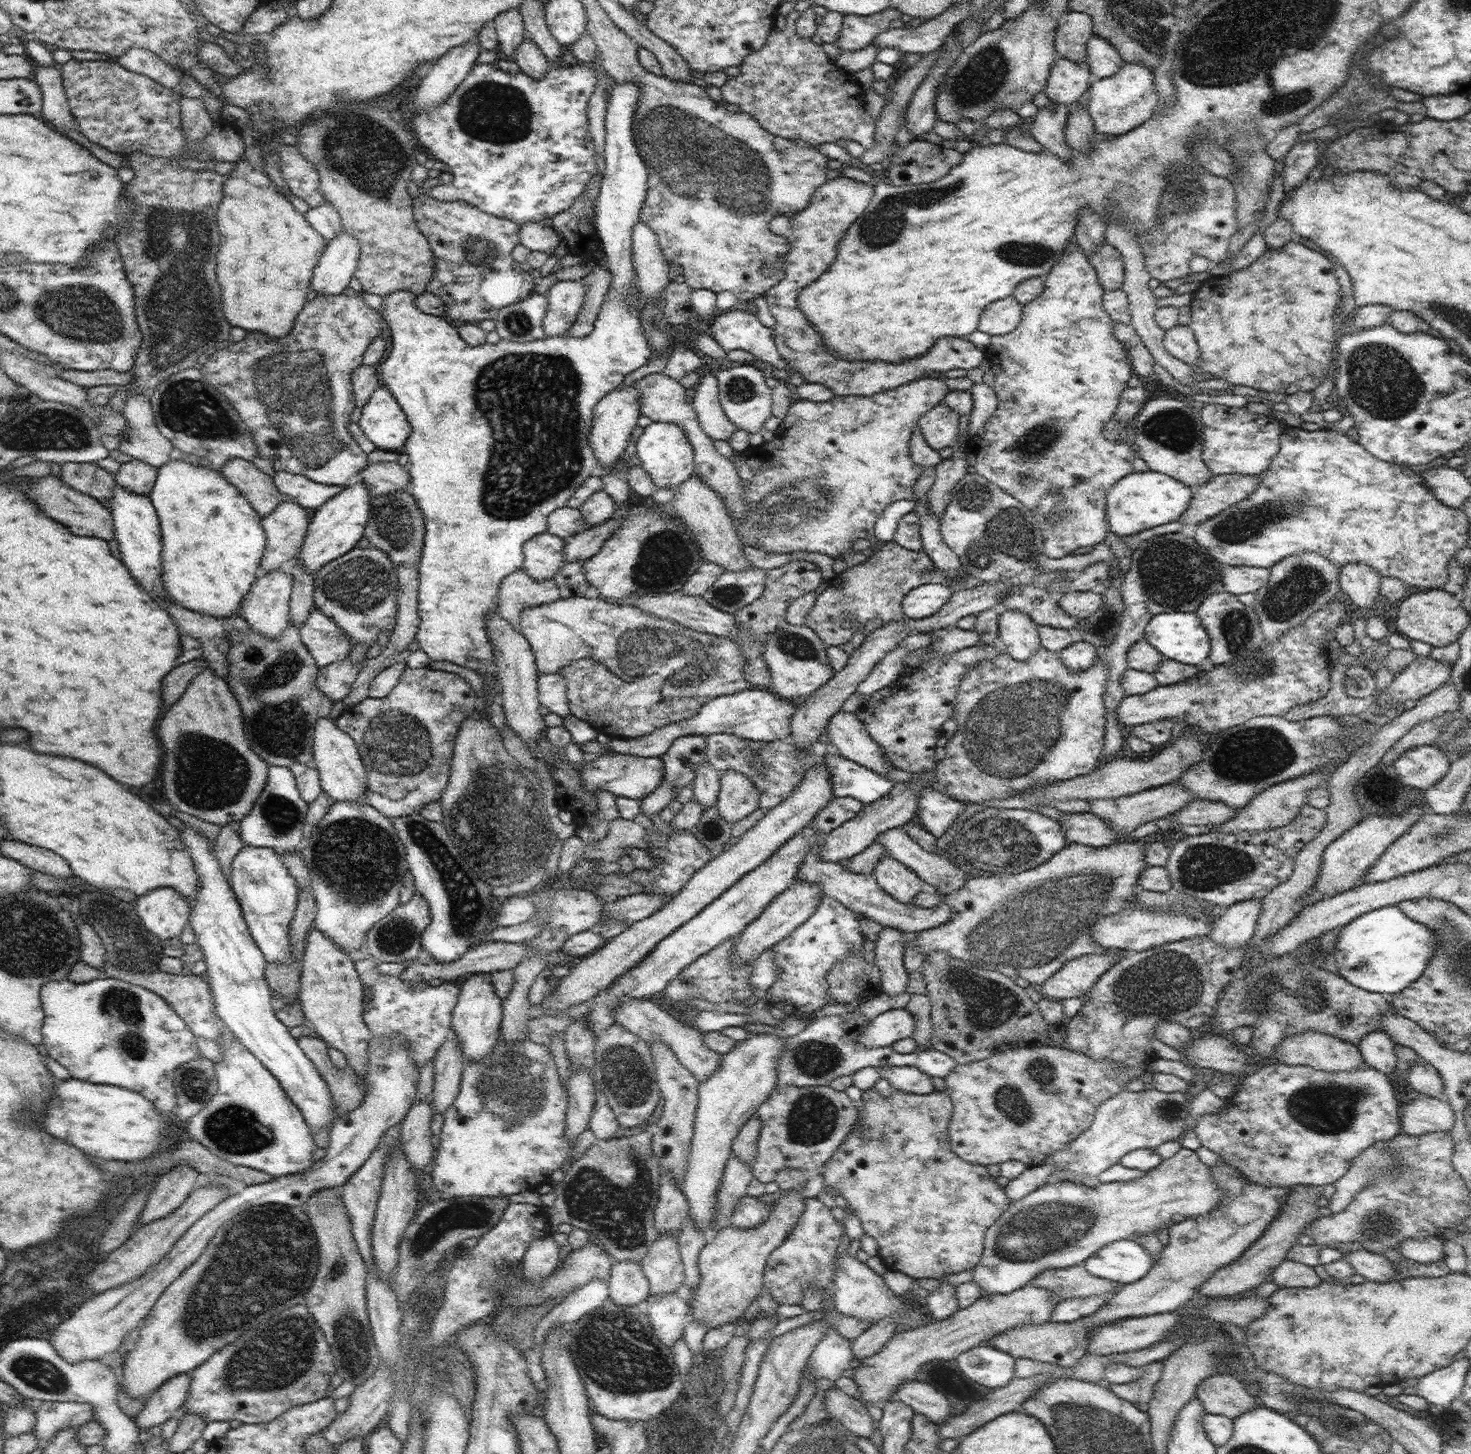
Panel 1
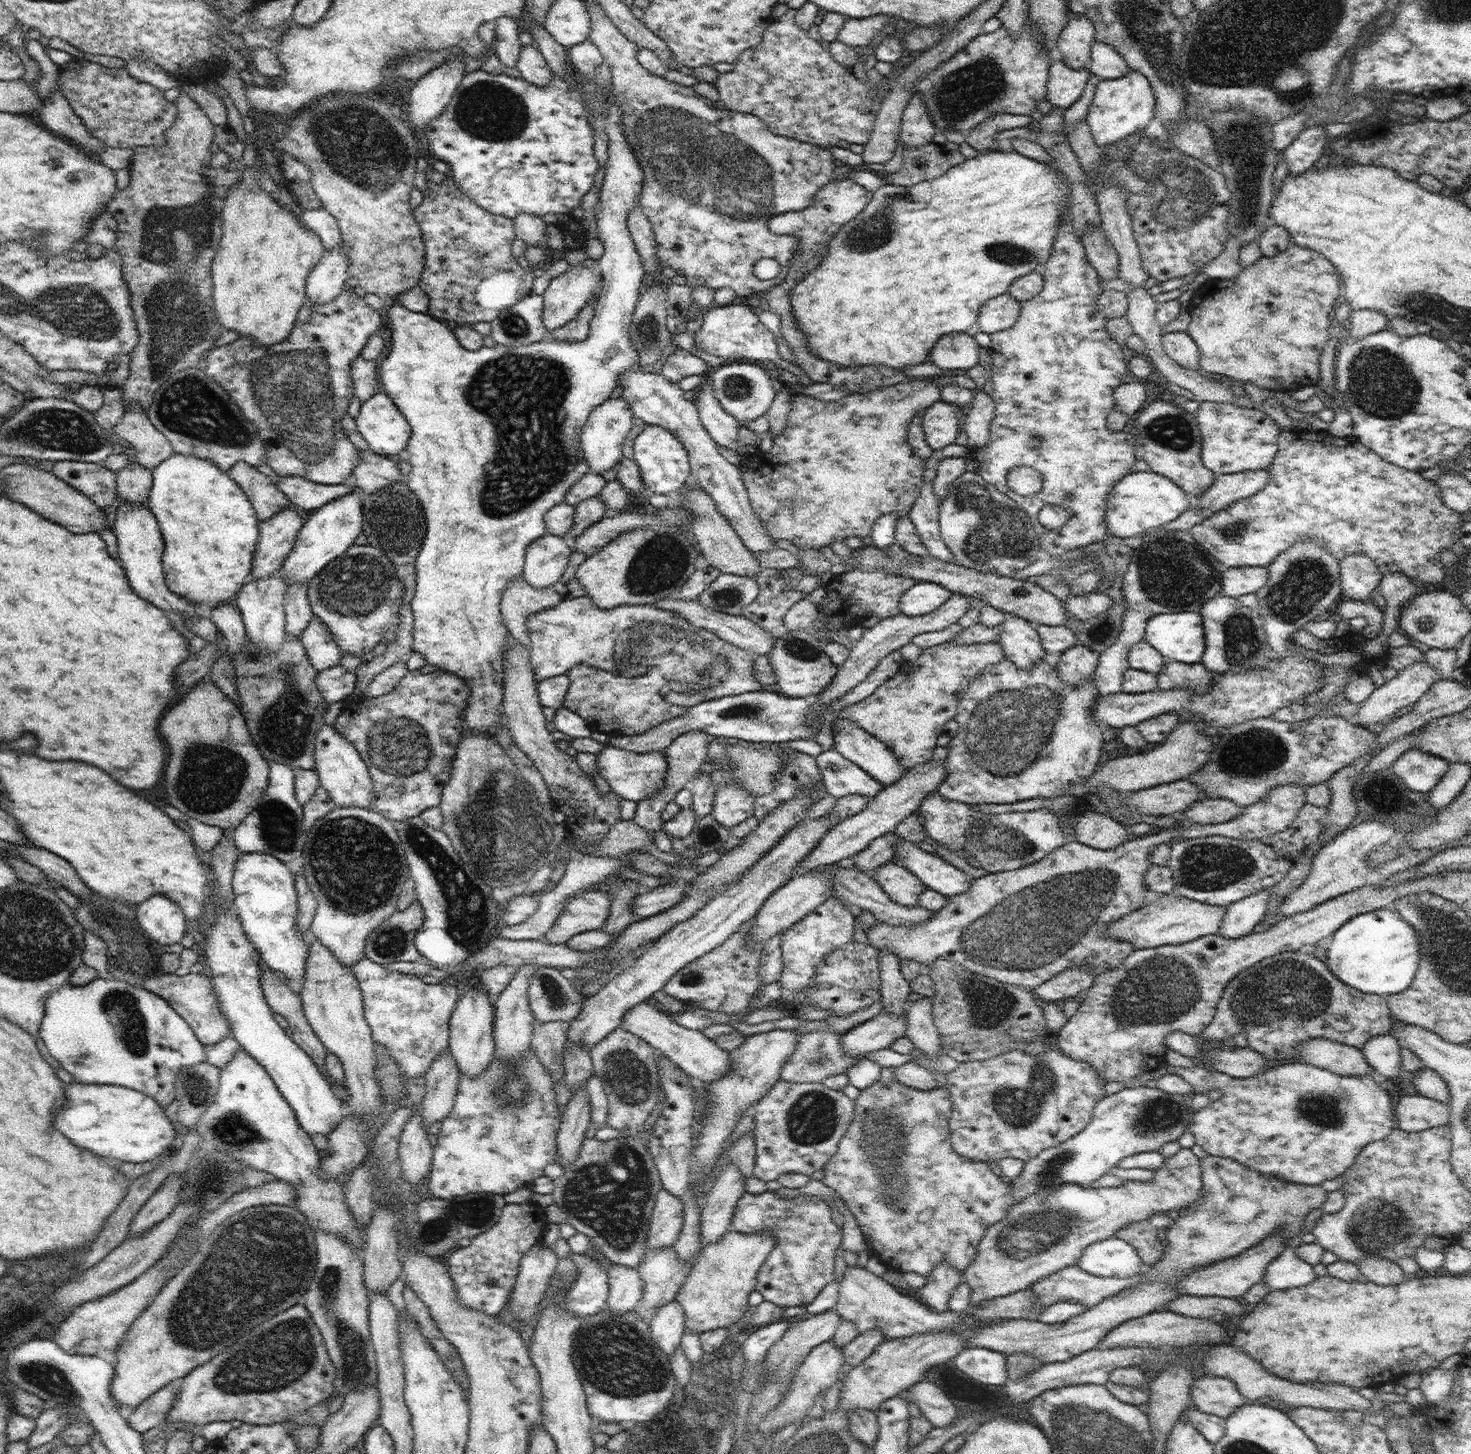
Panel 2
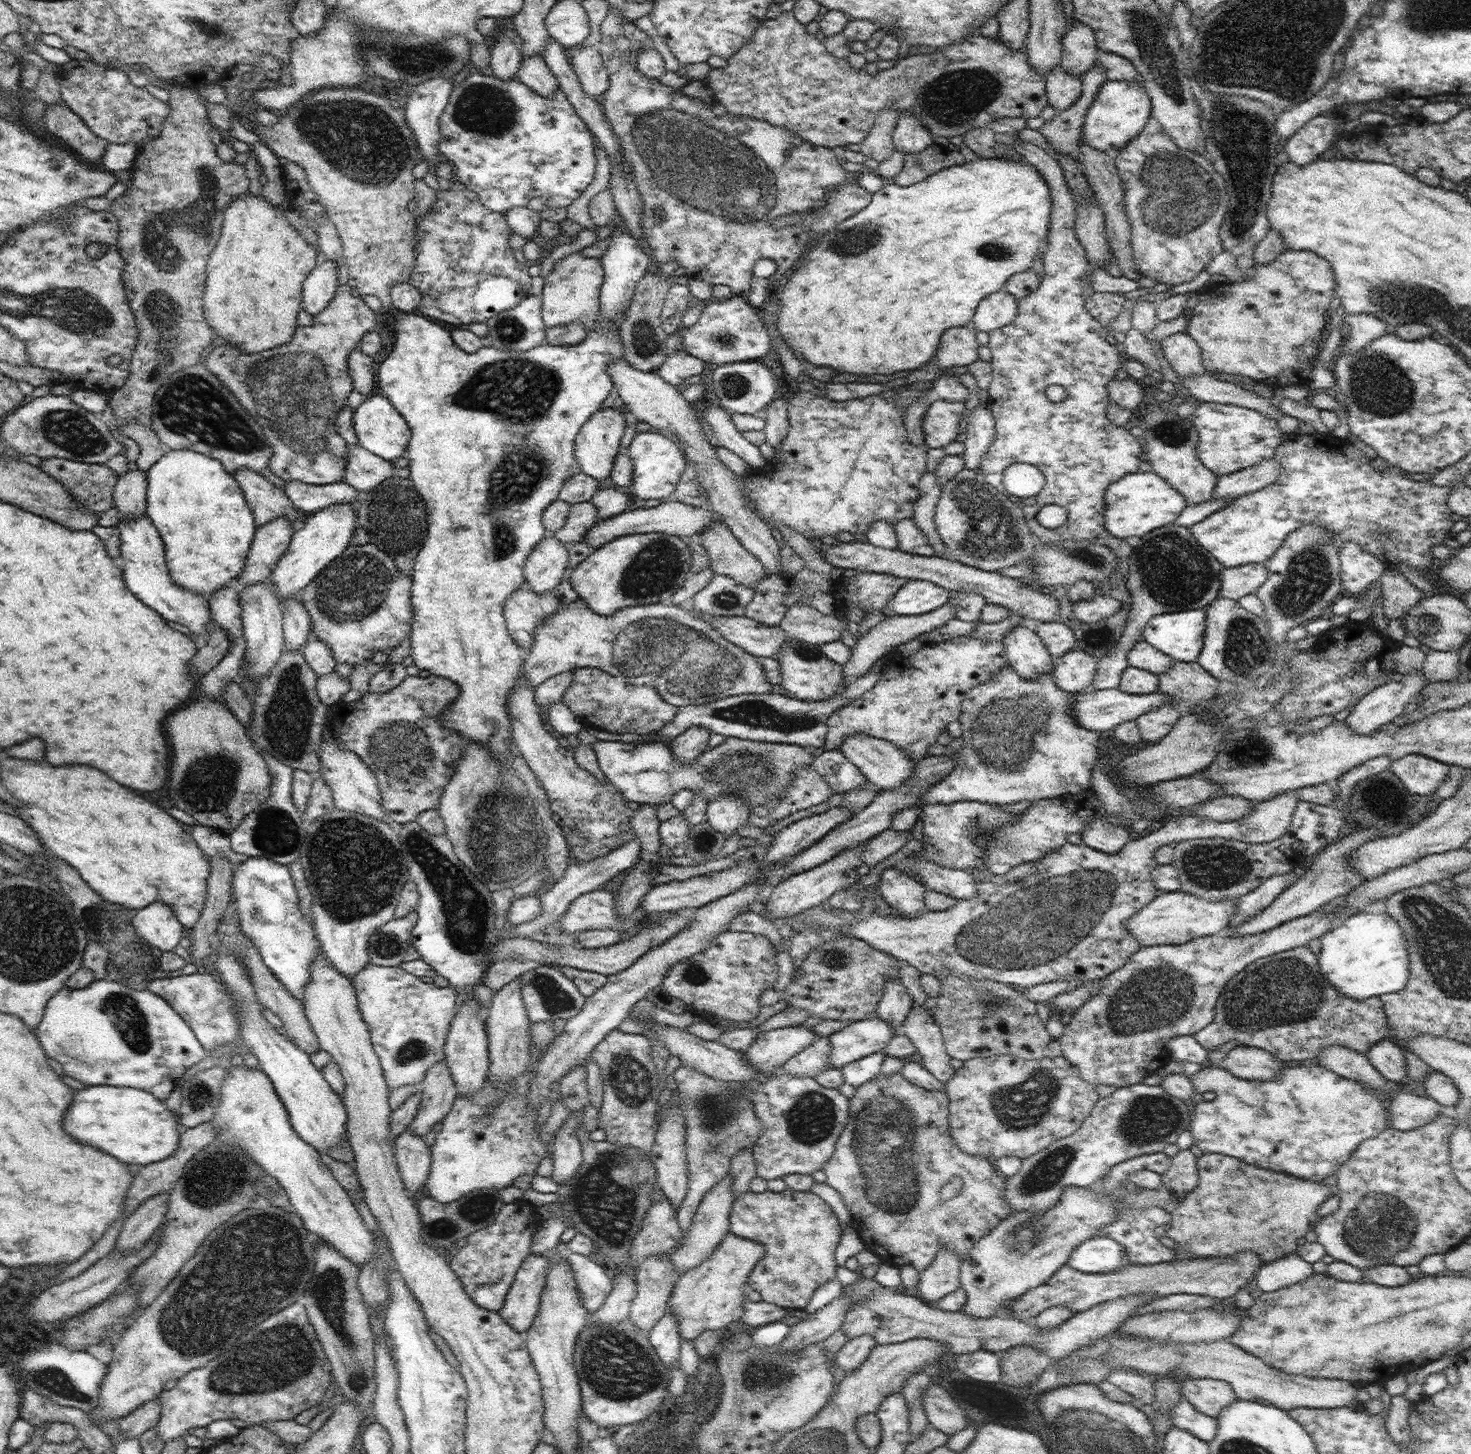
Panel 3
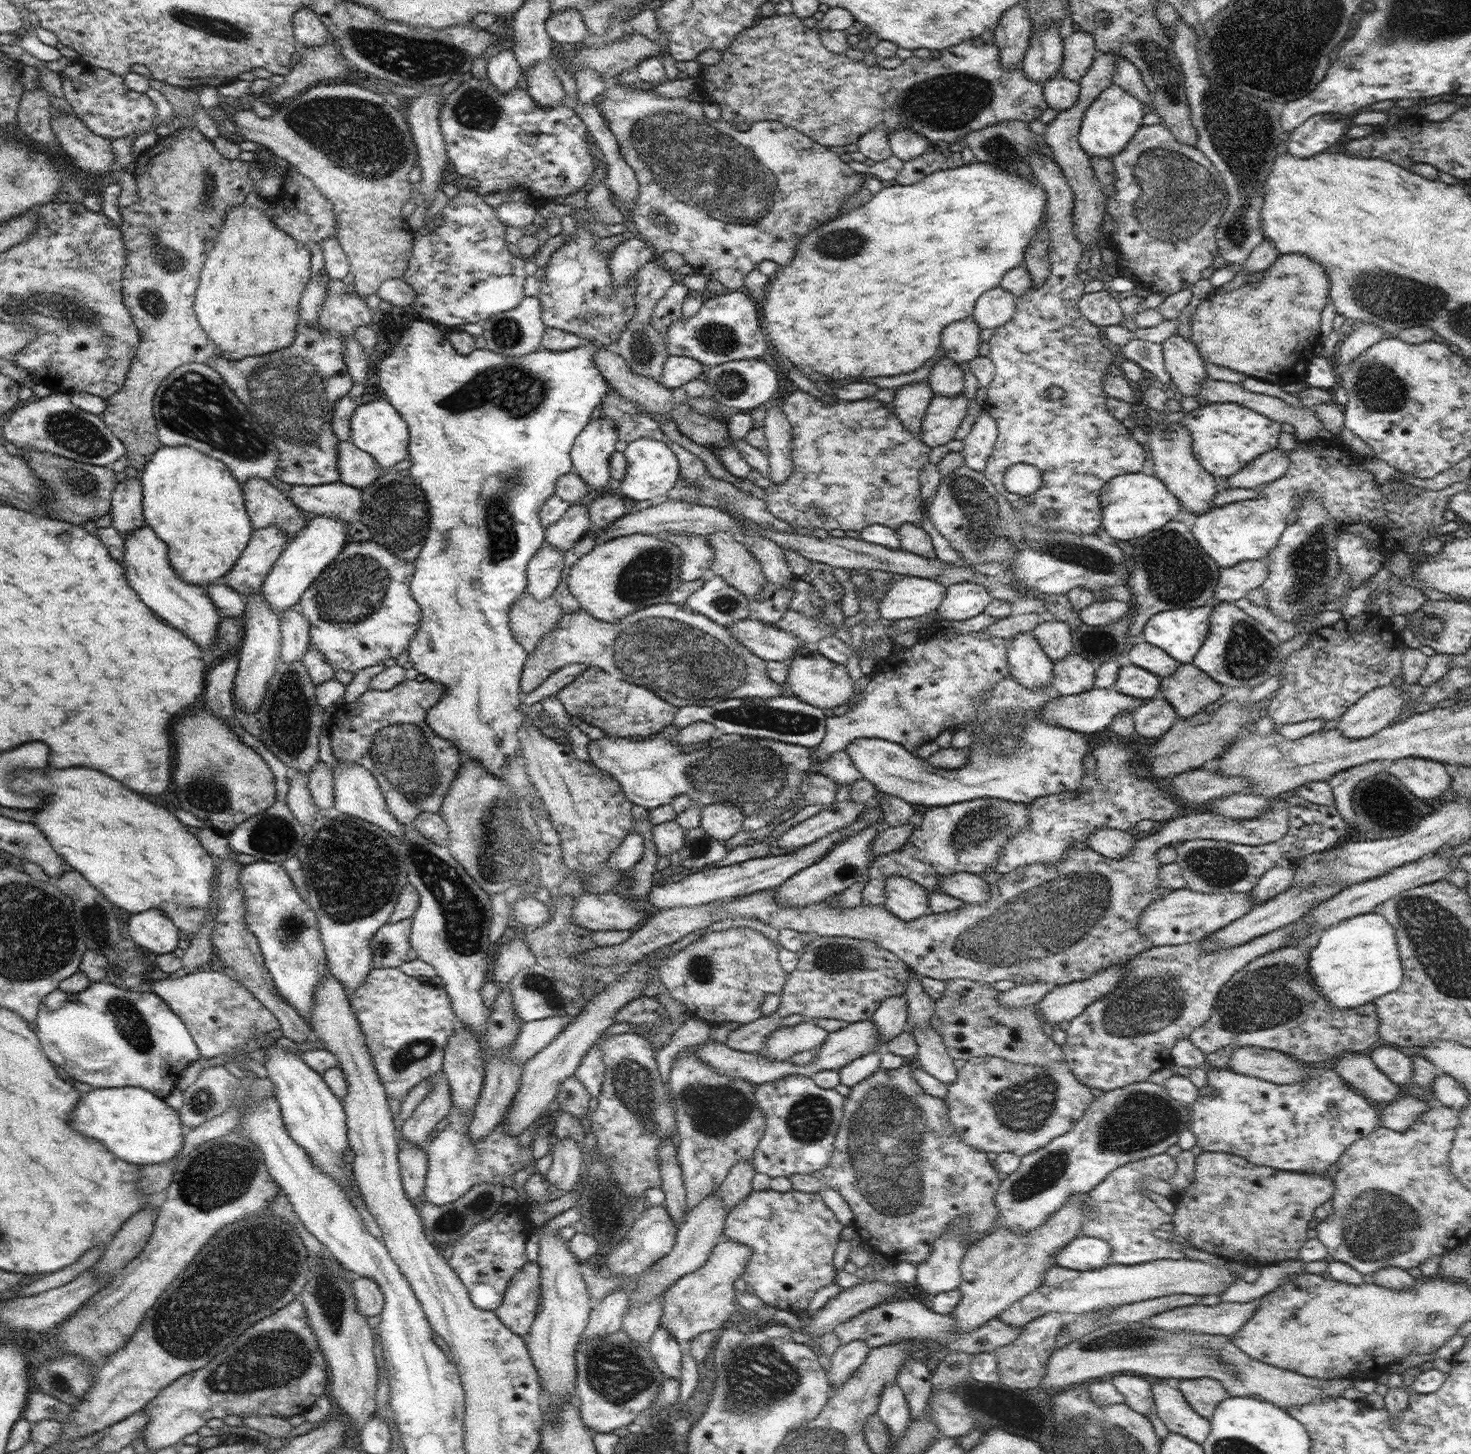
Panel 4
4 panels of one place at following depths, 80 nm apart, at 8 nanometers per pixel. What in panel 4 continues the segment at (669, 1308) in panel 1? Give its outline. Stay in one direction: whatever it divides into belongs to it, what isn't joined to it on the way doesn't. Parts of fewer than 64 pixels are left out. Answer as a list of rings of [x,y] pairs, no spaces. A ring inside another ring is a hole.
[[[659,1326],[651,1336],[648,1347],[665,1378],[680,1380],[684,1346],[669,1333],[668,1328]]]

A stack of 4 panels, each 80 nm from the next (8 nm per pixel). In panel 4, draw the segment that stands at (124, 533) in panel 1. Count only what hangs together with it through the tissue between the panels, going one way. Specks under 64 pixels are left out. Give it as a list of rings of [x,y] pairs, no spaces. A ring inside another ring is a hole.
[[[146,524],[132,531],[125,538],[124,560],[125,576],[128,584],[140,594],[140,600],[152,608],[160,618],[174,624],[188,638],[191,638],[207,654],[217,643],[220,613],[212,602],[206,587],[188,584],[172,568],[168,559],[168,546],[158,538],[153,528]]]

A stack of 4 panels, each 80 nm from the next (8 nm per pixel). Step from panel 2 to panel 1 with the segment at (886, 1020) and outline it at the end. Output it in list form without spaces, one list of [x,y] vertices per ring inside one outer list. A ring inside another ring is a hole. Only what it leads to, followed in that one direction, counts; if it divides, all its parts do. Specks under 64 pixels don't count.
[[[905,1008],[891,1009],[870,1020],[856,1042],[864,1048],[892,1046],[897,1041],[911,1038],[913,1028],[914,1018],[911,1012]]]

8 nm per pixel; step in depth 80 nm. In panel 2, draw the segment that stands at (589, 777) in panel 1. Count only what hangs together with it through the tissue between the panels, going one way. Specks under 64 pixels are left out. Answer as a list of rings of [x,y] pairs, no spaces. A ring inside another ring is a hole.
[[[613,744],[606,745],[597,754],[597,772],[622,799],[640,802],[650,798],[665,787],[665,776],[668,772],[668,763],[664,750],[650,750],[638,754],[622,748],[616,748]]]

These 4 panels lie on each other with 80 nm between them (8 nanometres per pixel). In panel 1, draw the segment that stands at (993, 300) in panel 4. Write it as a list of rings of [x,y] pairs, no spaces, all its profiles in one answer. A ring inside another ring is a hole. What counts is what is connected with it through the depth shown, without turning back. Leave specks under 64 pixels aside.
[[[1013,294],[988,304],[982,312],[977,330],[986,332],[990,336],[1010,334],[1020,324],[1023,315],[1022,307],[1023,305]]]

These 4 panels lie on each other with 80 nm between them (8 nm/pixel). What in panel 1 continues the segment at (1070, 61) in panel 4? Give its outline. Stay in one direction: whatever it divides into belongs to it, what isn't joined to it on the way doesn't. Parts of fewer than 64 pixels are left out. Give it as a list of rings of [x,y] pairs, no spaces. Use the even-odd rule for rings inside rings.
[[[1069,11],[1056,29],[1055,52],[1074,62],[1087,60],[1087,42],[1092,38],[1091,16]]]

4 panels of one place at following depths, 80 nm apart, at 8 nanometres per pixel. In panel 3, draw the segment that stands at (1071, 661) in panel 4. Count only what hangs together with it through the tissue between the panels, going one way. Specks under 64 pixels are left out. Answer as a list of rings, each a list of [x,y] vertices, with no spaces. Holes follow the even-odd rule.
[[[1074,648],[1054,661],[1053,679],[1064,692],[1076,695],[1091,689],[1098,668],[1098,660],[1092,655]]]

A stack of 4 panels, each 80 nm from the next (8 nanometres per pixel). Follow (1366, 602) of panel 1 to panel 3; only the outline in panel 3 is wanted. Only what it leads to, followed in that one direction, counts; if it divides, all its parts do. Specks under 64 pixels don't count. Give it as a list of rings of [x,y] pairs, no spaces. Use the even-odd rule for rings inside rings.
[[[1355,542],[1344,543],[1339,554],[1343,593],[1356,596],[1370,589],[1387,569],[1382,561],[1364,551]]]

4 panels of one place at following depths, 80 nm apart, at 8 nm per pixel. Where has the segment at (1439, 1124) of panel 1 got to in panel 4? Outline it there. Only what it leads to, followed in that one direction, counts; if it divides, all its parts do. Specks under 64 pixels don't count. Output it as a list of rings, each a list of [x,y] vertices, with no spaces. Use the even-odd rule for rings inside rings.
[[[1404,1094],[1379,1109],[1382,1126],[1395,1131],[1405,1131],[1410,1128],[1421,1114],[1428,1112],[1429,1102],[1419,1100]]]

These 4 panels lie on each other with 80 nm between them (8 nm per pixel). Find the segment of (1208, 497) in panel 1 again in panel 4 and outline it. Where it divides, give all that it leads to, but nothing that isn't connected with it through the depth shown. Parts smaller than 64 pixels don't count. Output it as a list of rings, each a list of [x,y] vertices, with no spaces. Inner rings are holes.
[[[1276,448],[1264,453],[1253,462],[1246,464],[1234,476],[1230,476],[1220,484],[1225,489],[1256,489],[1272,483],[1284,476],[1290,466],[1288,452]]]

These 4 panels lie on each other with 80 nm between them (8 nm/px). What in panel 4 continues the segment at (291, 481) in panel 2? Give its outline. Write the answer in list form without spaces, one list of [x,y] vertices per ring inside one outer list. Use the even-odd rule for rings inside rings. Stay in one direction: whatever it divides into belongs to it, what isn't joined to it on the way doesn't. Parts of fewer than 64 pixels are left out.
[[[341,481],[317,486],[292,486],[287,494],[308,516],[326,515],[346,522],[360,520],[363,492]]]

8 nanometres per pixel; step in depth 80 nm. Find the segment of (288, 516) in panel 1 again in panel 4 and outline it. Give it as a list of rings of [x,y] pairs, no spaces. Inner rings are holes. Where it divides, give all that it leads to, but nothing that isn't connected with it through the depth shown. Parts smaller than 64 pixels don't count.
[[[278,525],[254,530],[244,553],[234,568],[223,576],[222,582],[243,596],[255,593],[263,585],[287,543],[287,534]]]

